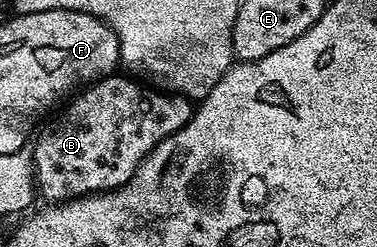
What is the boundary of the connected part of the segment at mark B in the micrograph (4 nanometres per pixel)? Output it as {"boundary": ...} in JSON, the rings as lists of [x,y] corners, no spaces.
{"boundary":[[[129,76],[117,77],[102,78],[84,87],[68,103],[70,106],[66,105],[58,118],[36,135],[31,146],[33,181],[36,193],[42,194],[46,203],[118,190],[135,176],[142,160],[163,139],[191,120],[195,106],[190,99]]]}

